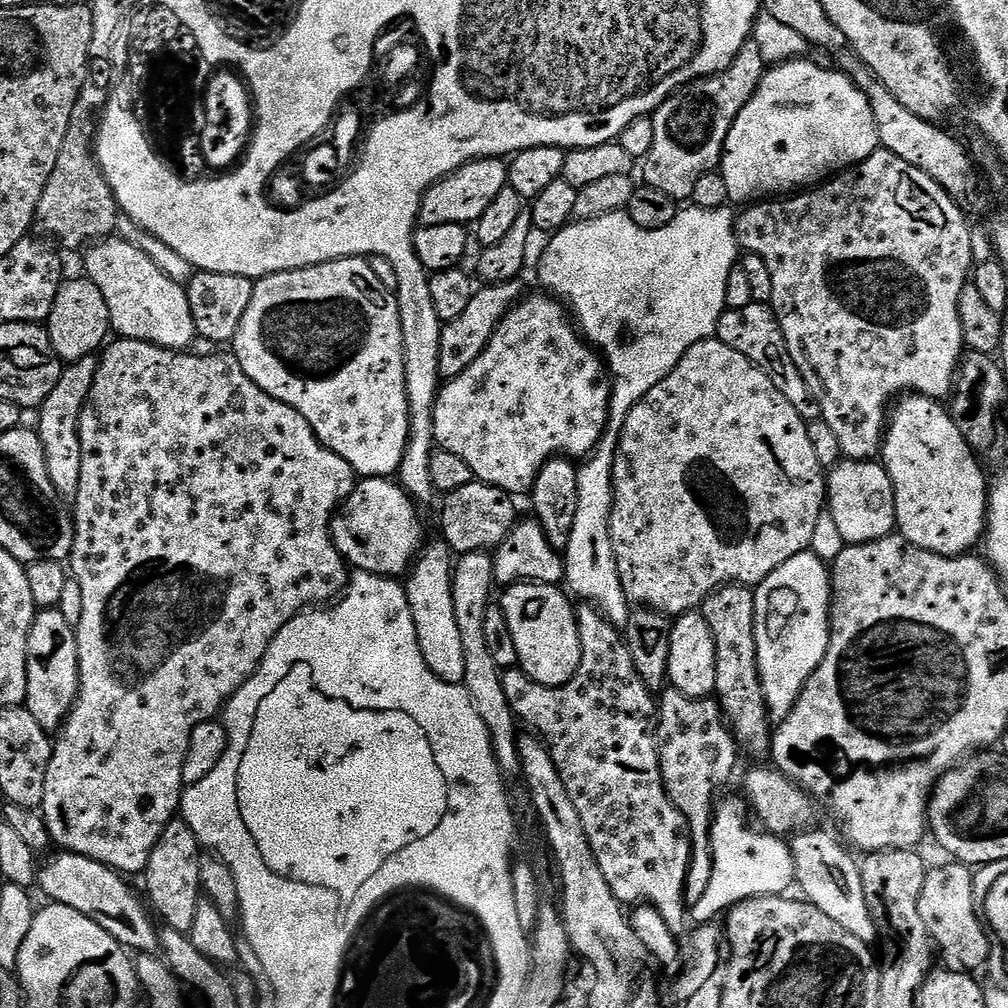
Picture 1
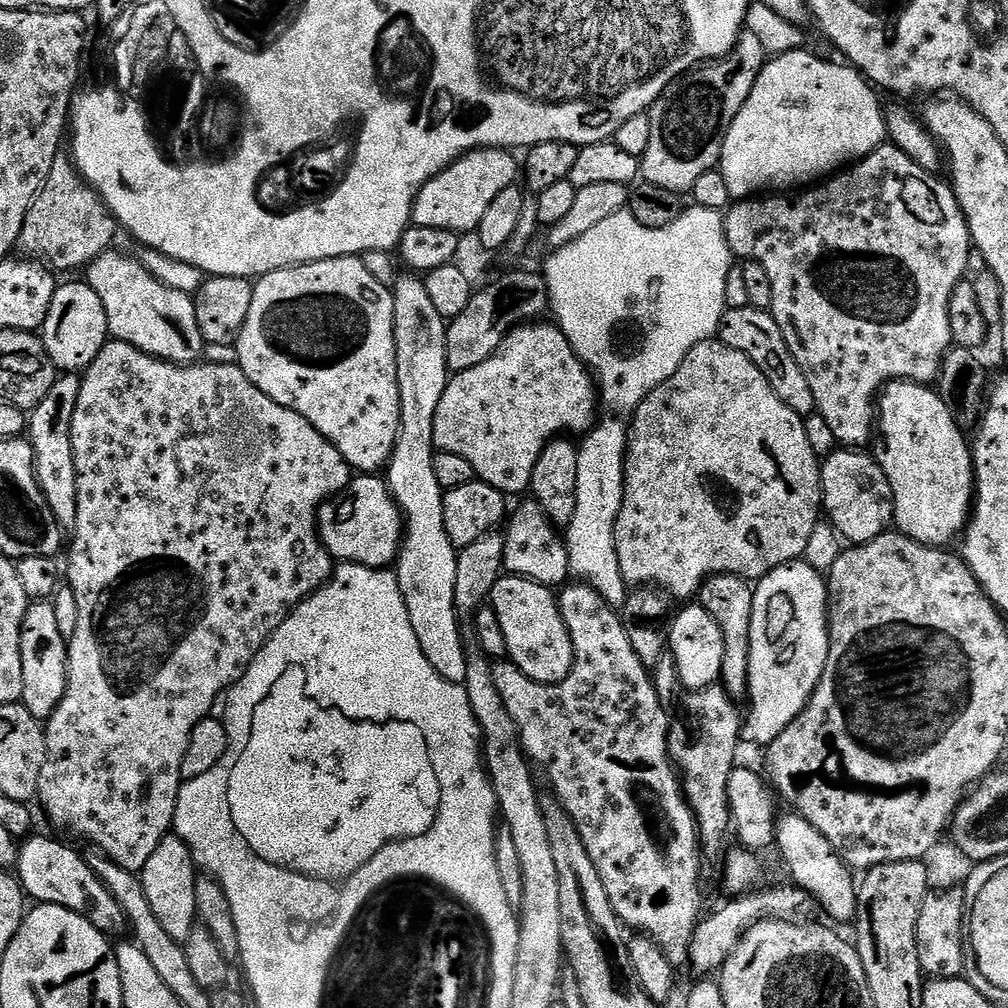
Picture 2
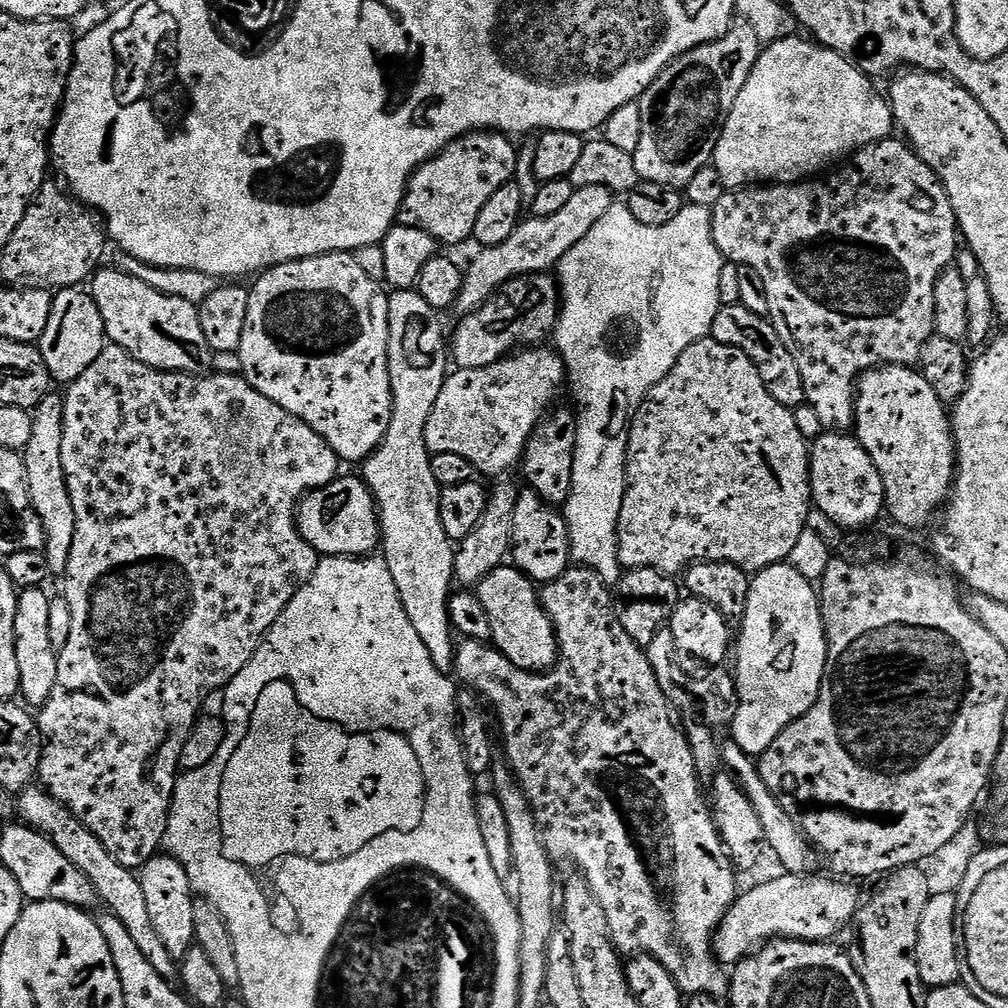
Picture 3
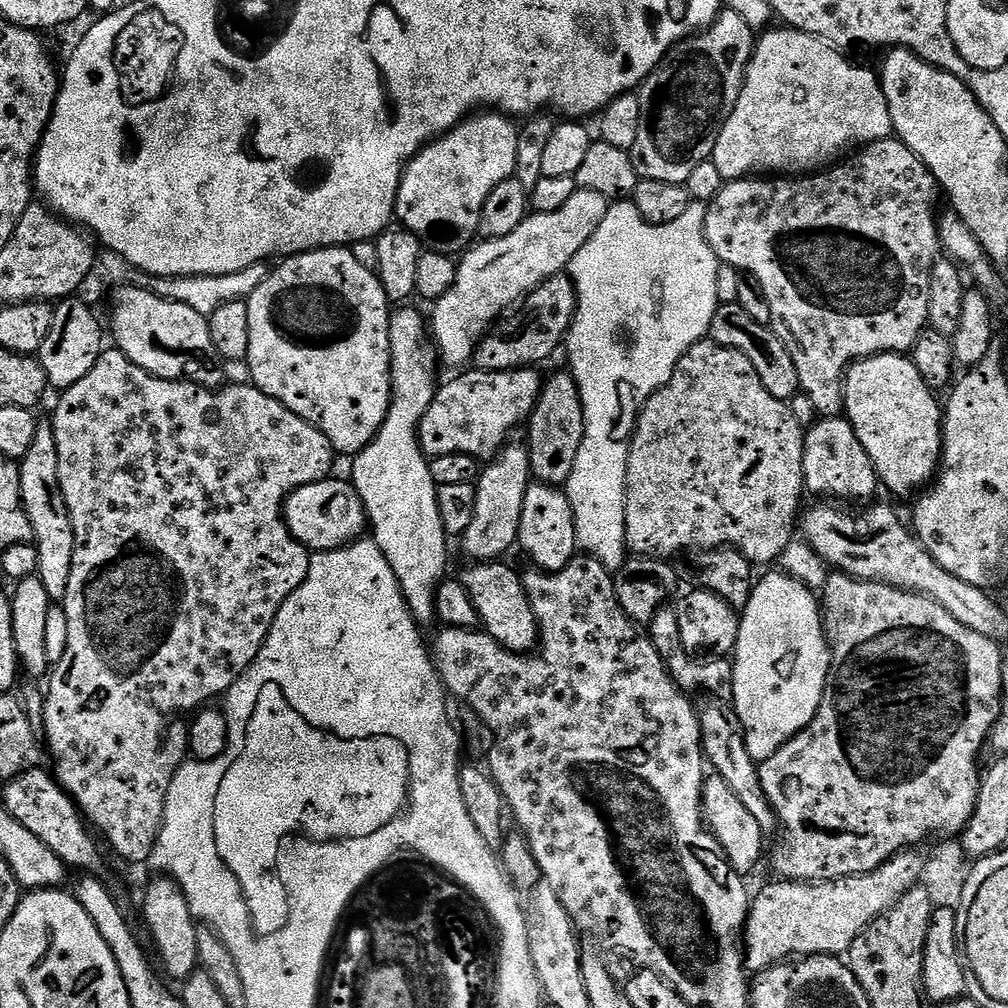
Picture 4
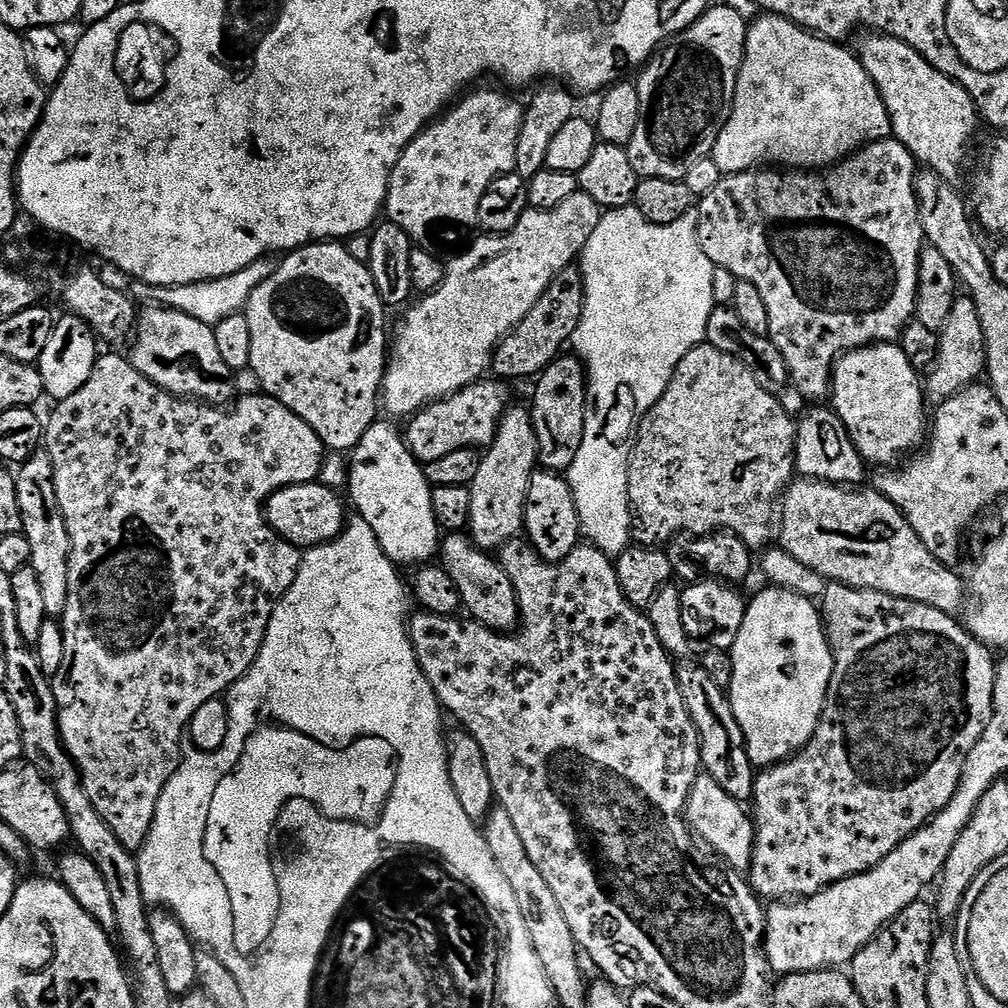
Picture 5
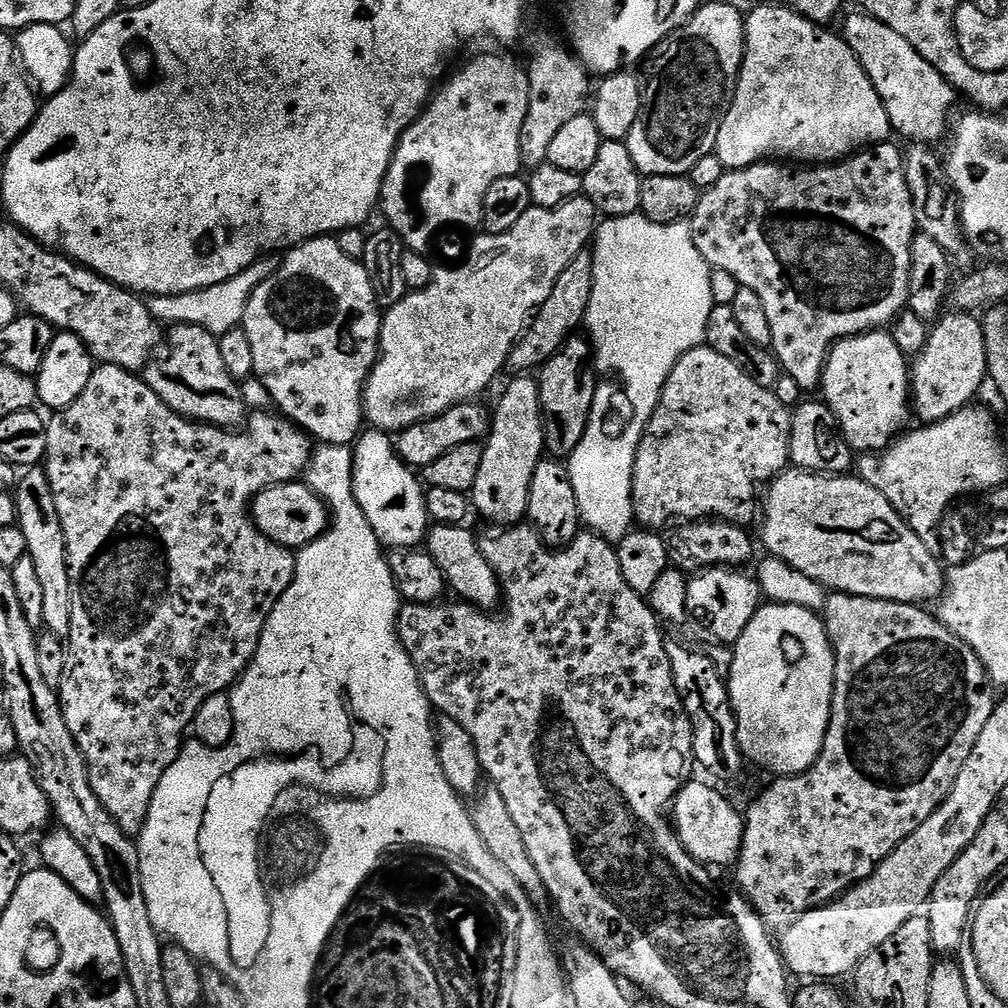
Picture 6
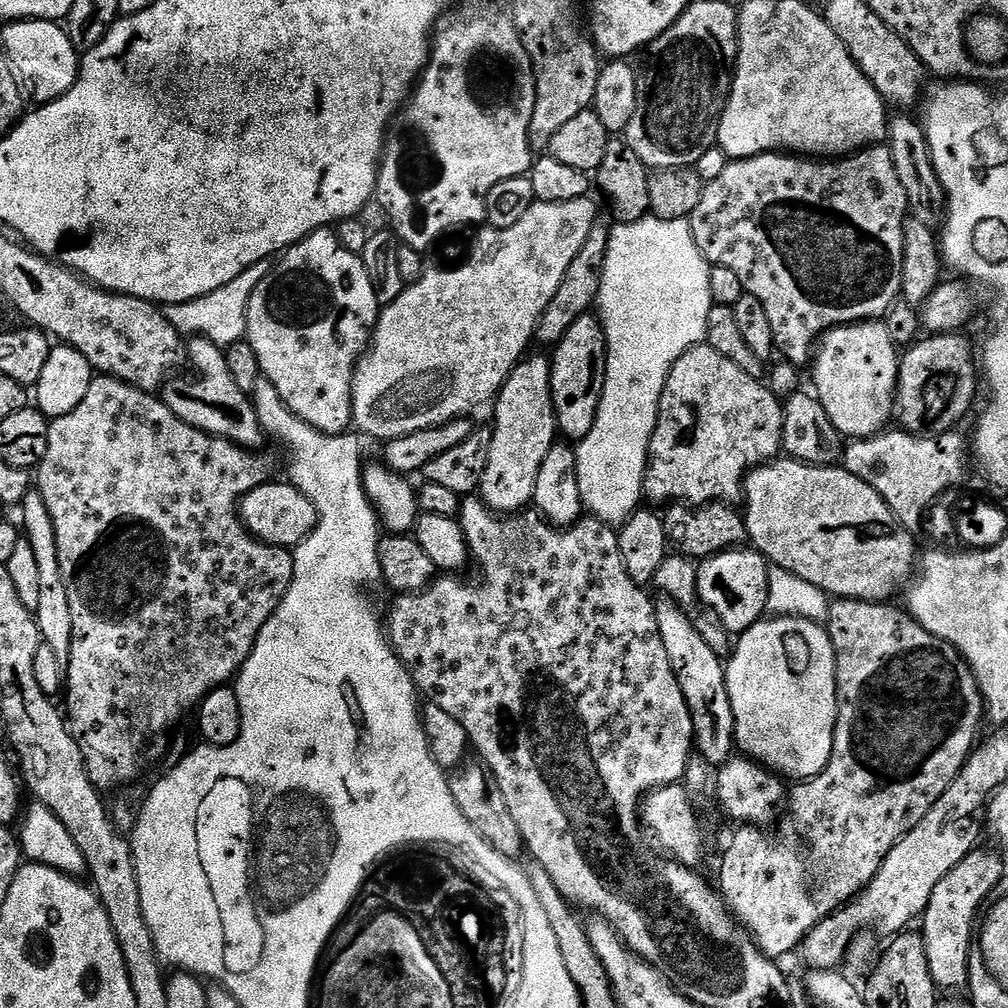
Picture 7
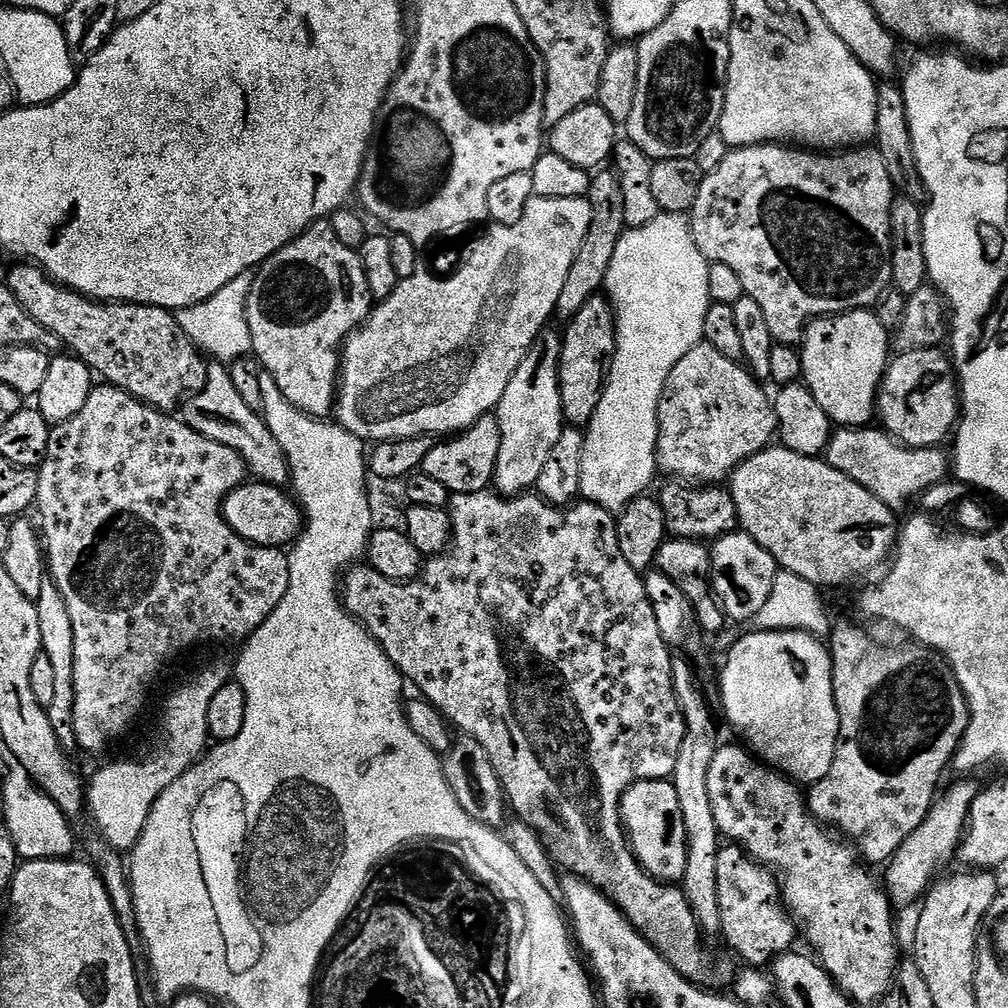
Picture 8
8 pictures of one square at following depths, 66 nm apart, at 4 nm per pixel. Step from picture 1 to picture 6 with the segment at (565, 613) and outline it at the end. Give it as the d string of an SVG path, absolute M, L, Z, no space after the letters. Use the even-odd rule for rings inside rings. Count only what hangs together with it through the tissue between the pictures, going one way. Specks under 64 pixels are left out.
M436 524L429 527L426 537L426 550L434 562L438 562L438 570L446 578L449 589L457 592L459 599L465 604L473 604L475 608L496 610L501 607L502 593L500 580L496 571L486 562L478 543L478 536L471 532L471 527L463 524Z

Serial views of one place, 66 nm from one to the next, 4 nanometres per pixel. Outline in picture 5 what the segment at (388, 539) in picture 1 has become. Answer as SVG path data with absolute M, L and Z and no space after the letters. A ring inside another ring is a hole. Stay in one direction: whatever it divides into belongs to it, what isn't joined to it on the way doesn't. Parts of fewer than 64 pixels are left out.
M313 482L310 484L292 484L284 488L268 500L266 515L268 525L279 536L297 546L315 546L333 540L344 530L346 500L337 489L326 484Z

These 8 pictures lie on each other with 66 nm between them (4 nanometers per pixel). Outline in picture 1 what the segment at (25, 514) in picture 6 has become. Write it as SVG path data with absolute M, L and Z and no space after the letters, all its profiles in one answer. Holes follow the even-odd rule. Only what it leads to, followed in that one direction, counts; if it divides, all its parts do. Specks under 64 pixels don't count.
M95 355L69 363L60 376L58 386L50 390L38 409L40 425L38 431L44 453L48 459L48 469L56 490L61 497L74 498L78 494L78 478L82 478L82 442L80 441L80 415L88 401L90 388L94 386L98 360Z

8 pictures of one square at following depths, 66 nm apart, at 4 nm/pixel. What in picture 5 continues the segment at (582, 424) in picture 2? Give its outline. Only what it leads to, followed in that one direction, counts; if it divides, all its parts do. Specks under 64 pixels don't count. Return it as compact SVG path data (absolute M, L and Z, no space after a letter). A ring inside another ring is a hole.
M481 378L476 383L458 390L454 395L429 404L407 421L408 448L421 464L429 464L434 462L434 458L442 458L463 448L484 450L494 442L496 431L500 428L500 420L510 407L509 385L496 378L488 379Z

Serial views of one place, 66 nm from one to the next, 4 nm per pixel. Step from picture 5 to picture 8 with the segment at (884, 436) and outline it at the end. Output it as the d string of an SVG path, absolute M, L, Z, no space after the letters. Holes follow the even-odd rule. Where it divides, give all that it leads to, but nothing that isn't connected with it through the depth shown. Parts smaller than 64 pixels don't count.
M859 308L856 312L841 312L823 318L817 318L804 329L802 347L799 349L802 362L803 383L812 391L818 406L826 410L833 425L842 428L863 428L873 423L876 411L876 396L880 392L880 383L889 366L890 332L882 326L875 311Z

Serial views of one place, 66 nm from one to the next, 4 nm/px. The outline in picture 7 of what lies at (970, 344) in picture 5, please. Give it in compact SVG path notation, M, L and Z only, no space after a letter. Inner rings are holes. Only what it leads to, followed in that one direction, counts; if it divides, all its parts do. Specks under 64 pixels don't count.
M941 332L923 338L917 339L900 357L894 407L895 423L919 437L955 429L976 396L976 380L978 384L974 348L968 345L964 334Z

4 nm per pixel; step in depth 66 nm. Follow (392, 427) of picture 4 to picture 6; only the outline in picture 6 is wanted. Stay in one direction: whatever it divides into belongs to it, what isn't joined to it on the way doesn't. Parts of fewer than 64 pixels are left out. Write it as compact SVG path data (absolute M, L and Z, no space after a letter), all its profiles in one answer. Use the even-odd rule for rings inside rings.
M379 430L361 431L352 448L354 458L354 498L366 514L366 522L374 530L385 549L420 548L430 527L426 488L421 477L396 451L393 437Z

